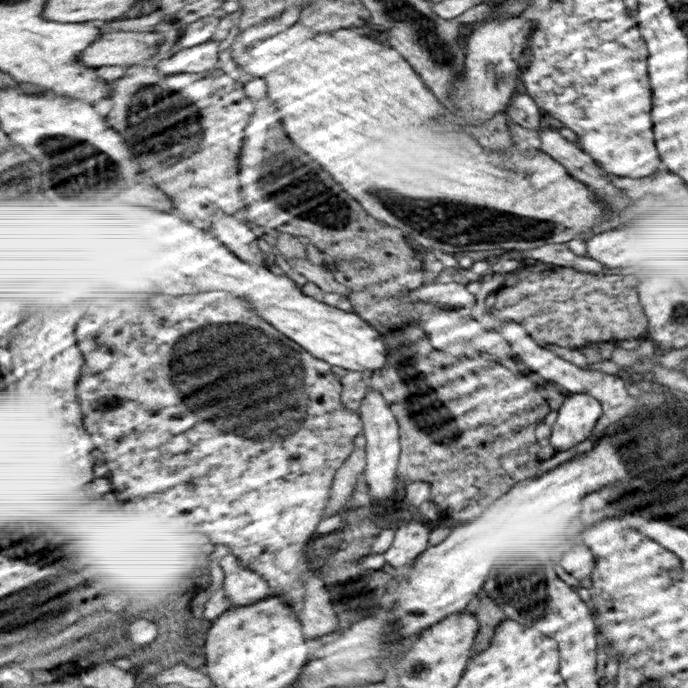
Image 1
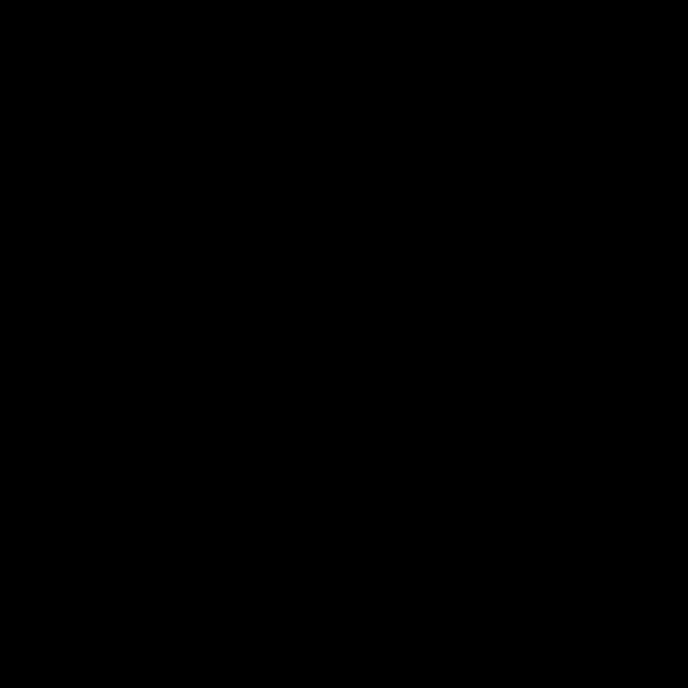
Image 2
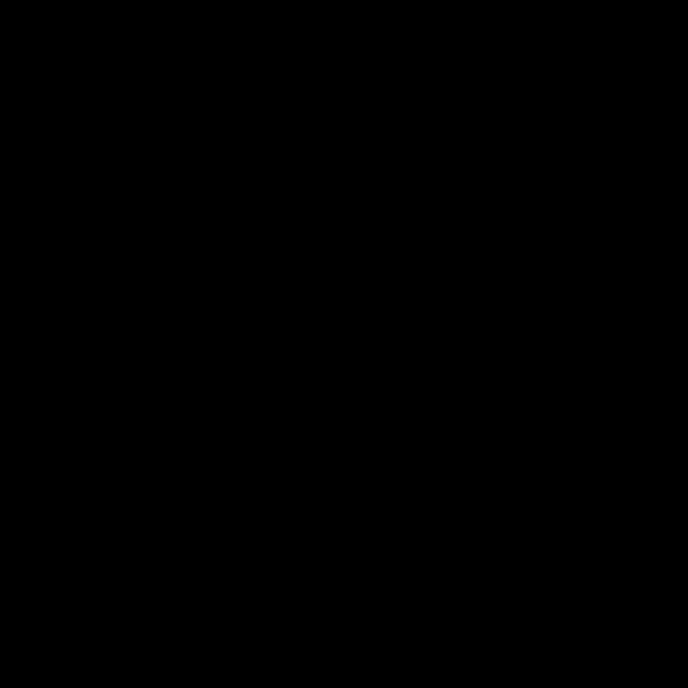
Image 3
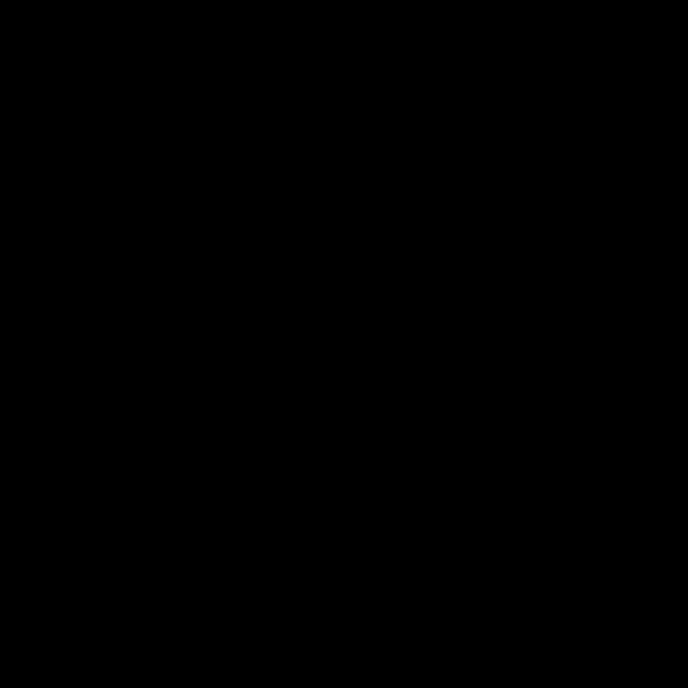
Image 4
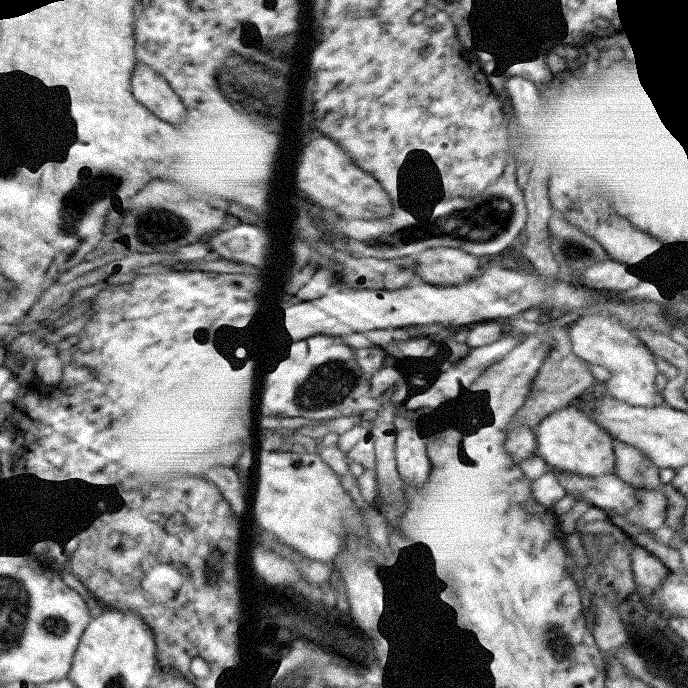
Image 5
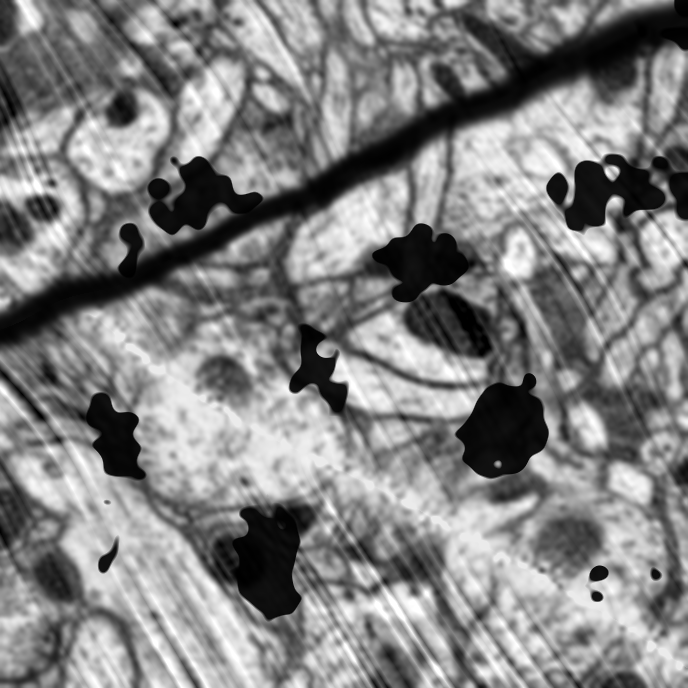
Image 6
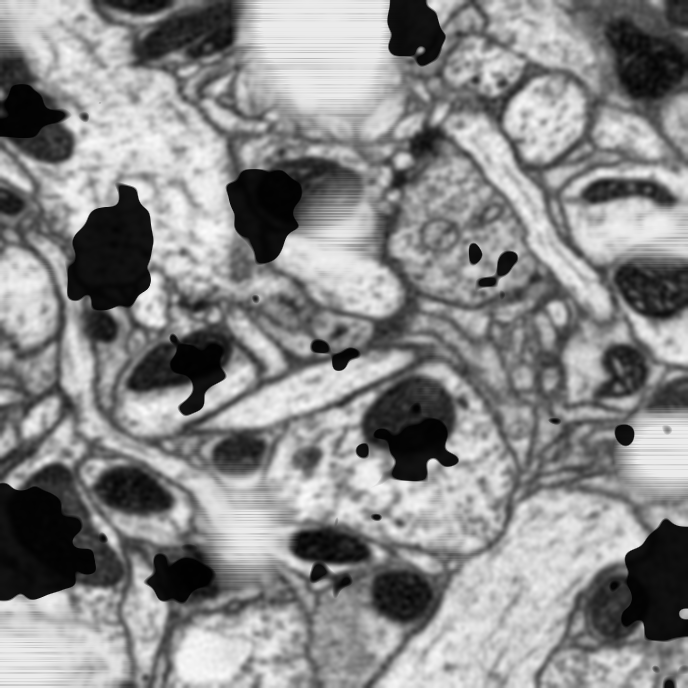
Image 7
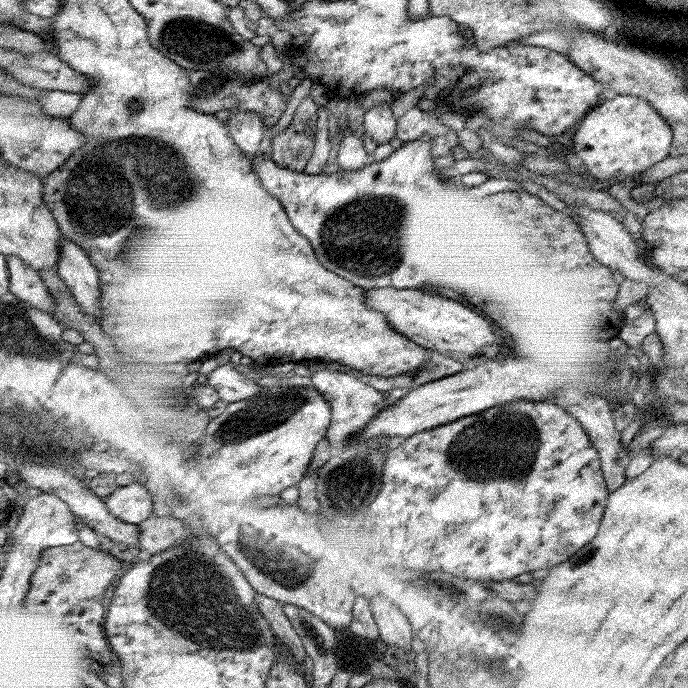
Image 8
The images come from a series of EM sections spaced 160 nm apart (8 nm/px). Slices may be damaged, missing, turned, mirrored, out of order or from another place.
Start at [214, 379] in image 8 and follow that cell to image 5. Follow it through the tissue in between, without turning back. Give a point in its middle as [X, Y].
[411, 460]

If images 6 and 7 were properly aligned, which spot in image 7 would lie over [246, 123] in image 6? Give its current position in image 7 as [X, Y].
[444, 134]

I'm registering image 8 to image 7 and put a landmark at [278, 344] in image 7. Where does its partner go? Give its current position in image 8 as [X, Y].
[362, 379]

